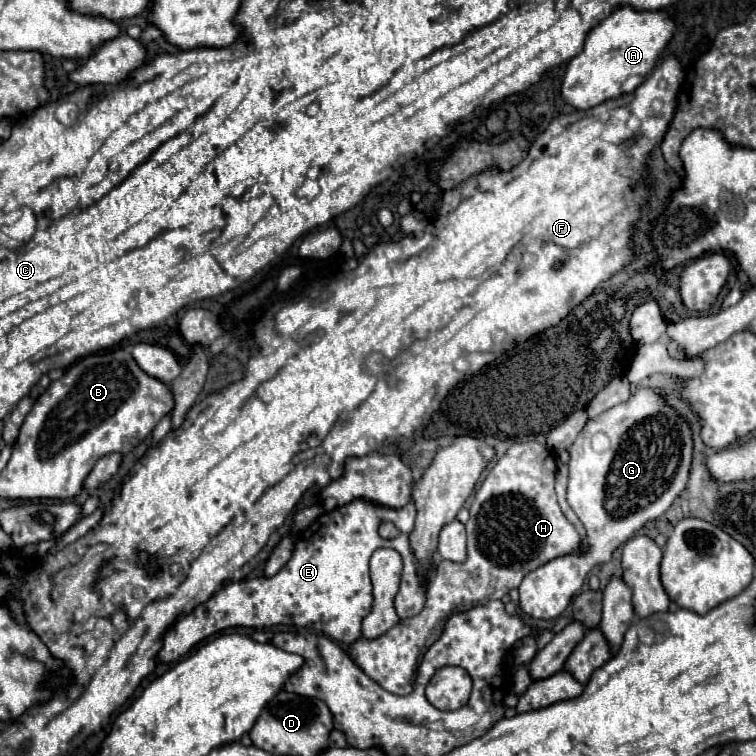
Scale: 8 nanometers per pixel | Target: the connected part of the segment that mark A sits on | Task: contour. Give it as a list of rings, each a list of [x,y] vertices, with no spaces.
[[[629,6],[615,10],[589,32],[583,52],[567,64],[561,82],[563,100],[577,110],[589,110],[605,100],[633,92],[657,64],[673,32],[675,24],[665,12],[637,12]]]

